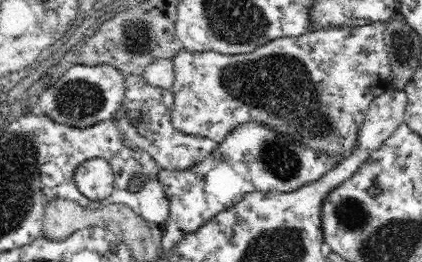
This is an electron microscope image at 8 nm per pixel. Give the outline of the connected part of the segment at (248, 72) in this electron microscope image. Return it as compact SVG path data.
M382 22L360 26L330 23L326 27L315 29L304 35L273 39L265 46L257 47L254 51L248 53L226 55L214 51L202 53L182 51L174 57L176 77L170 89L176 94L177 99L173 110L172 122L178 130L186 132L188 135L202 134L217 141L219 144L224 143L226 137L232 134L233 131L238 130L240 126L246 125L246 123L253 123L274 131L280 137L289 139L296 145L313 151L314 154L325 156L327 159L334 158L336 161L335 165L340 164L344 159L352 157L358 151L358 131L360 131L360 126L364 121L368 107L374 102L374 99L377 99L385 91L393 87L391 65L388 62L389 57L383 42L384 31L385 28Z

